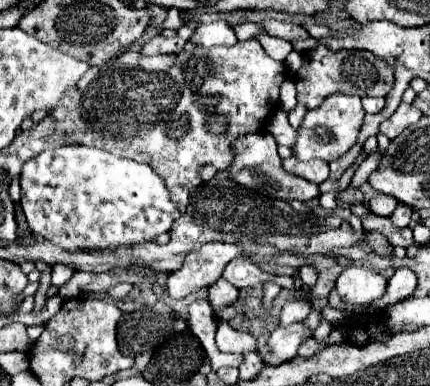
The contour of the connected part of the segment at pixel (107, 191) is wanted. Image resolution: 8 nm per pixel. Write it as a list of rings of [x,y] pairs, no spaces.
[[[66,145],[58,149],[46,149],[32,161],[28,161],[20,175],[22,199],[20,205],[34,233],[54,241],[64,249],[116,249],[130,247],[134,243],[152,241],[156,235],[170,231],[180,211],[170,201],[170,193],[154,173],[150,165],[136,163],[132,159],[116,157],[104,149],[86,145]]]

